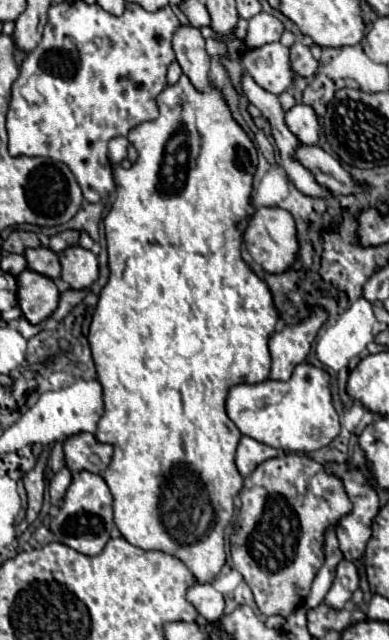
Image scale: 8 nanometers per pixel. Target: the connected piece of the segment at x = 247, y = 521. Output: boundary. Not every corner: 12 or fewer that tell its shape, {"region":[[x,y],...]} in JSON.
{"region":[[298,454],[240,492],[234,570],[264,616],[310,596],[342,480]]}

